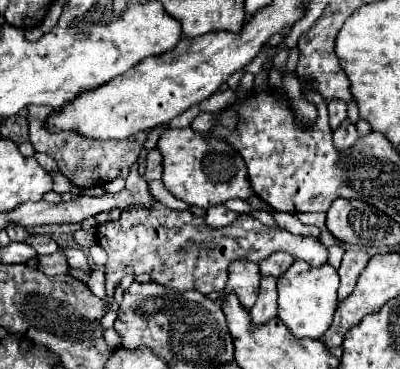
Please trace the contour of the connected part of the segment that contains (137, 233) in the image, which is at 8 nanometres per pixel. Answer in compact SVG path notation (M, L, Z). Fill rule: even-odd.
M159 203L159 207L131 207L131 211L123 211L119 219L103 223L97 227L97 243L107 251L109 261L107 261L107 293L113 295L115 285L121 281L123 275L135 273L149 273L153 277L153 281L157 281L159 285L171 287L175 291L199 291L203 295L211 293L211 291L223 291L227 285L227 267L231 261L235 259L257 259L257 257L269 257L271 253L277 251L287 251L291 253L295 259L303 259L313 267L319 267L323 263L327 263L327 249L319 243L319 239L315 237L299 237L293 235L285 229L273 229L263 225L259 219L251 217L251 215L239 215L235 219L235 223L227 225L227 227L219 227L219 229L207 229L203 227L203 235L197 233L197 219L193 221L193 213L191 211L173 211L165 205ZM197 263L203 265L205 273L197 273Z

